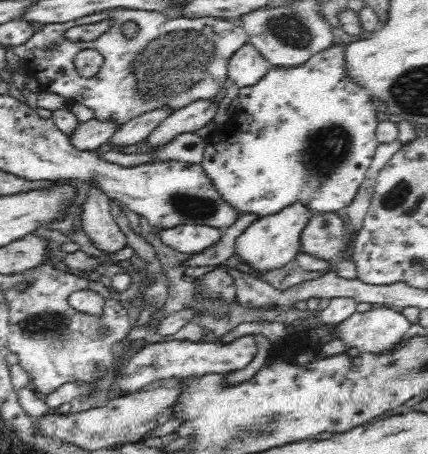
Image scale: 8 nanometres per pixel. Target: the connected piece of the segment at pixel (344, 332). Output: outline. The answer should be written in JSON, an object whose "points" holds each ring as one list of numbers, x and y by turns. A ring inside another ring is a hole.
{"points":[[390,306,355,312,337,325,337,337,358,351,379,352,399,342,412,327,412,320]]}

